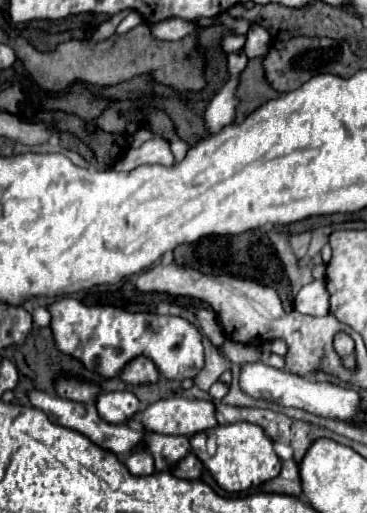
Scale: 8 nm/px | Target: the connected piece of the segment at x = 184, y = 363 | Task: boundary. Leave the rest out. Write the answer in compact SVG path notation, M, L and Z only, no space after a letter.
M59 298L47 304L47 310L51 314L51 328L55 334L57 348L65 354L71 354L73 358L79 358L87 368L95 368L105 378L119 376L123 370L123 364L127 364L127 360L135 356L135 352L147 352L147 356L155 360L155 366L161 370L161 374L167 380L177 380L179 376L193 378L203 368L201 334L185 318L159 316L159 314L131 314L113 306L85 306L75 298Z

